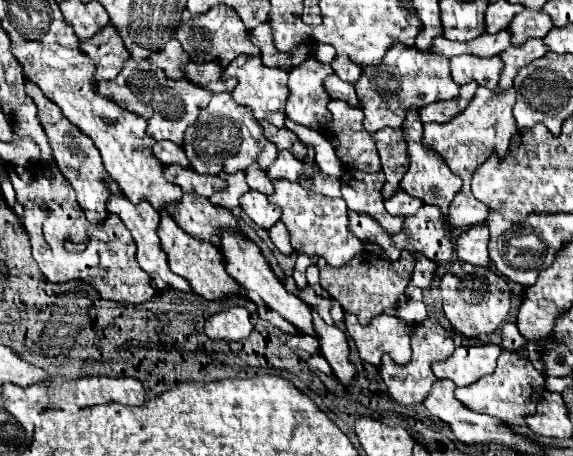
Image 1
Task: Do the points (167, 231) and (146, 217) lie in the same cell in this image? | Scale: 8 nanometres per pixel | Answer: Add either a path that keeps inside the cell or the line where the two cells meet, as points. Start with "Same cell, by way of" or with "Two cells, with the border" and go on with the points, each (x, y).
Two cells, with the border (159, 212), (160, 224), (157, 228), (157, 234), (160, 238), (160, 247), (167, 255), (170, 269), (188, 282)

